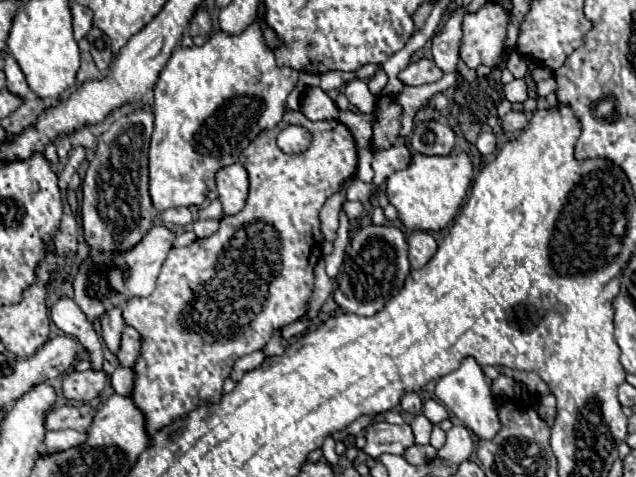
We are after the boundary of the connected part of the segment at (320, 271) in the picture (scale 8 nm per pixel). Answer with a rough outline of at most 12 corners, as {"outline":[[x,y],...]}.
{"outline":[[325,260],[315,266],[315,290],[307,318],[315,318],[333,292]]}

